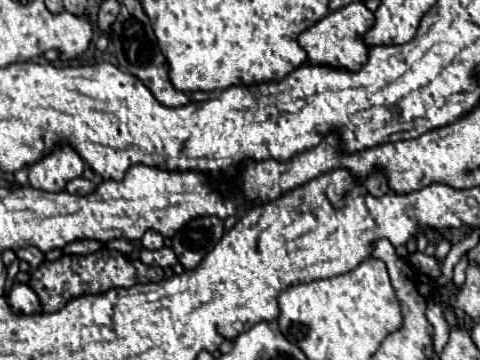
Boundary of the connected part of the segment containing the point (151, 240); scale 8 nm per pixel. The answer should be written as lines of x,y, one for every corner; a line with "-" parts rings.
146,231
144,233
144,237
142,237
142,247
144,249
154,251
154,249
160,249
162,245
164,245
164,239
162,239
160,233
156,233
156,231

